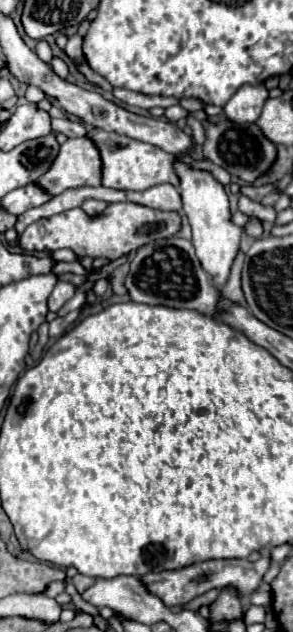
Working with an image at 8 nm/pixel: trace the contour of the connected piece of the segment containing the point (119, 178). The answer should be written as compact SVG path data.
M91 129L87 133L89 139L95 141L95 145L101 151L103 159L103 185L111 189L123 189L123 191L145 191L159 183L171 183L177 185L179 179L173 171L173 155L161 151L159 147L153 147L151 143L143 143L119 133L107 133L101 129Z

